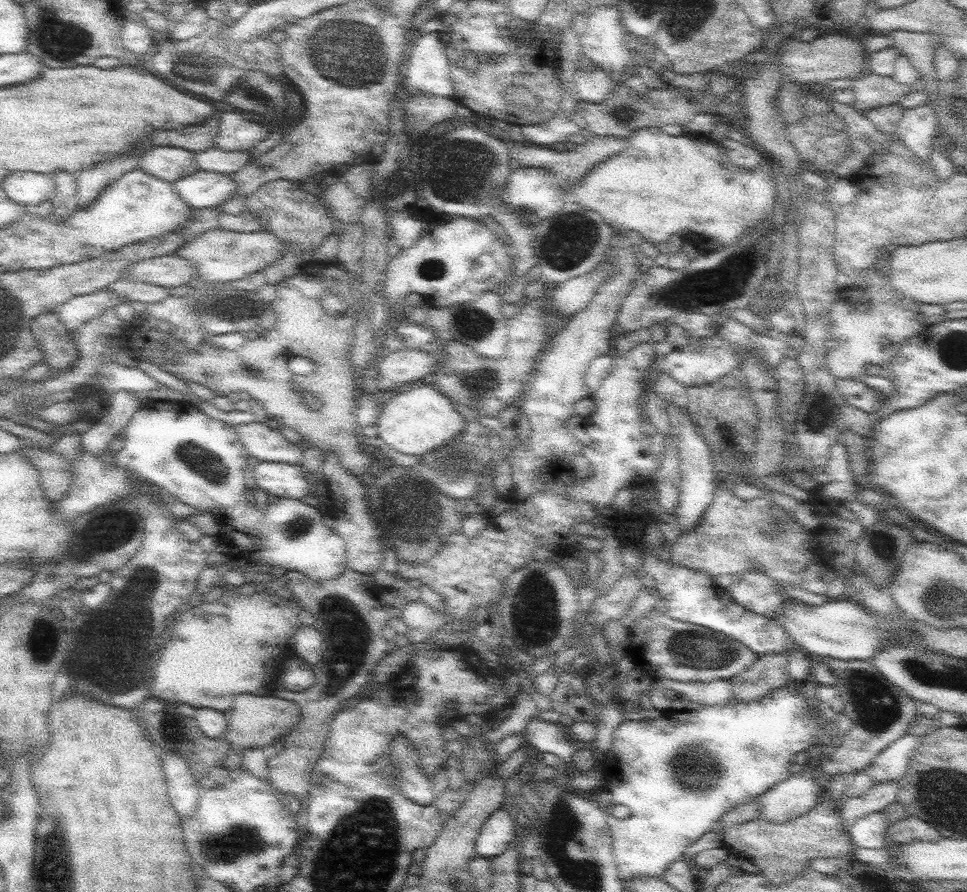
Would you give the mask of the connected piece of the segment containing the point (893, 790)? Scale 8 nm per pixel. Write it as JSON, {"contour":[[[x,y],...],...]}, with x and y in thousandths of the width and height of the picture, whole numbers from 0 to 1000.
{"contour":[[[919,874],[905,879],[890,892],[875,895],[869,901],[869,911],[875,928],[899,913],[913,910],[920,901],[928,898],[930,886],[930,877]]]}

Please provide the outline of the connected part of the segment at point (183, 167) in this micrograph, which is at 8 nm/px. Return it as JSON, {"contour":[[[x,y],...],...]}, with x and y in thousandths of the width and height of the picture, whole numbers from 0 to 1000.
{"contour":[[[183,164],[157,165],[147,174],[149,193],[172,204],[180,205],[206,191],[203,172]]]}

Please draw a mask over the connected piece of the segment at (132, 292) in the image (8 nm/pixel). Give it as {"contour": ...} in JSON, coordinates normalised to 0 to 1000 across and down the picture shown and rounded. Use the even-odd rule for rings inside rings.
{"contour":[[[126,312],[122,316],[113,318],[109,324],[131,332],[132,336],[137,336],[137,339],[145,337],[149,339],[149,341],[168,339],[172,333],[176,331],[172,322],[134,312]]]}

